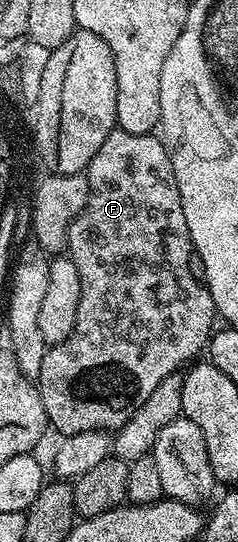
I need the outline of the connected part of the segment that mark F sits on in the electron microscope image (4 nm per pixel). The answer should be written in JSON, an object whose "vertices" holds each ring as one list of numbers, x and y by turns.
{"vertices":[[115,127,108,135,108,139,100,143,100,151,96,151,84,176,90,184,90,194,82,210,74,216,66,236,68,255,76,263,76,271,80,271,80,307,76,307,76,327,72,327,72,335,68,335,68,339,47,348,44,363,40,363,40,375,36,379,36,388,46,412,47,422,53,428,55,425,62,435,97,429,118,430,134,414,135,409,141,407,144,399,148,399,148,395,152,395,152,391,160,387,164,378,177,374,183,366,199,356,197,353,201,349,203,352,207,348,212,330,215,328,214,321,216,322,212,295,206,290,205,284,192,275,192,270,188,267,188,259,192,255,190,232,188,223,184,223,184,207,180,203,176,175,172,171,172,163,165,144,157,136,148,133,129,133]]}

